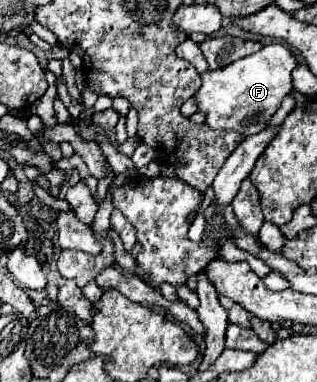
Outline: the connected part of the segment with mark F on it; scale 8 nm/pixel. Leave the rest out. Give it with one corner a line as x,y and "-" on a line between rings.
271,43
259,49
255,55
237,59
219,71
207,69
201,75
203,85
193,99
197,101
199,111
205,113
205,123
211,129
231,129
243,137
255,135
267,127
271,115
281,107
283,97
293,89
291,71
295,65
297,59
287,47

